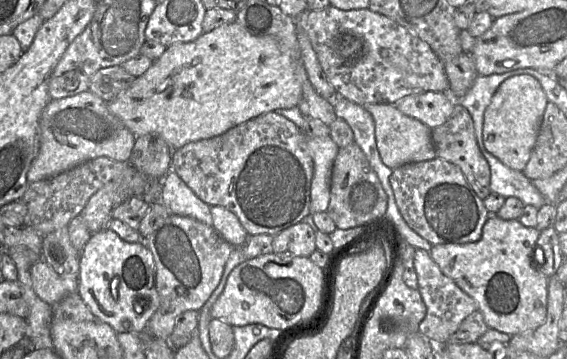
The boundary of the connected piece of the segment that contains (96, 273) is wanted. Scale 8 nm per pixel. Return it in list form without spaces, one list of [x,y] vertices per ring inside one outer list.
[[[110,229],[91,234],[80,252],[78,294],[100,322],[110,325],[116,333],[132,332],[141,334],[153,316],[152,292],[155,287],[156,267],[153,255],[140,241],[128,243]]]

